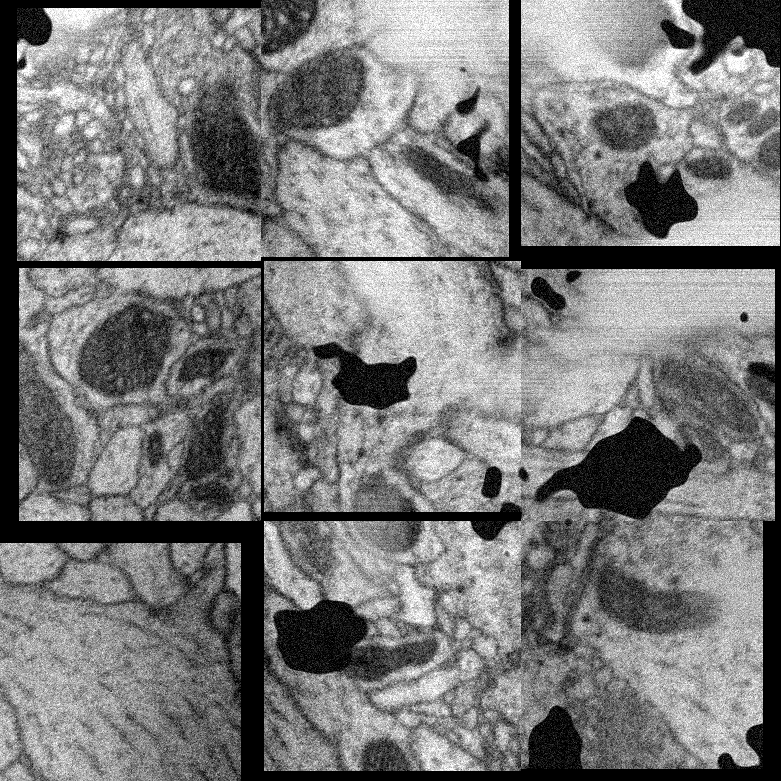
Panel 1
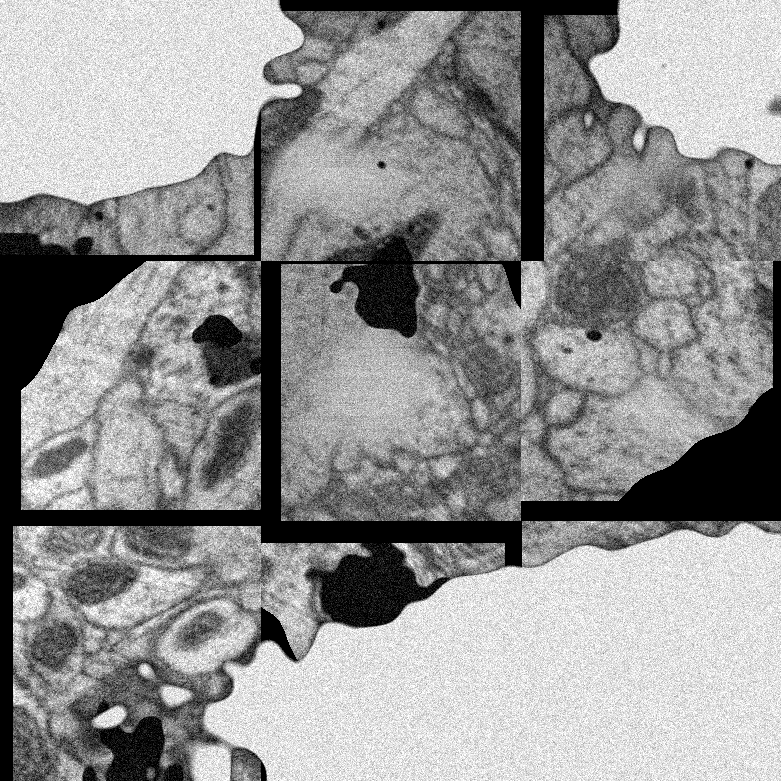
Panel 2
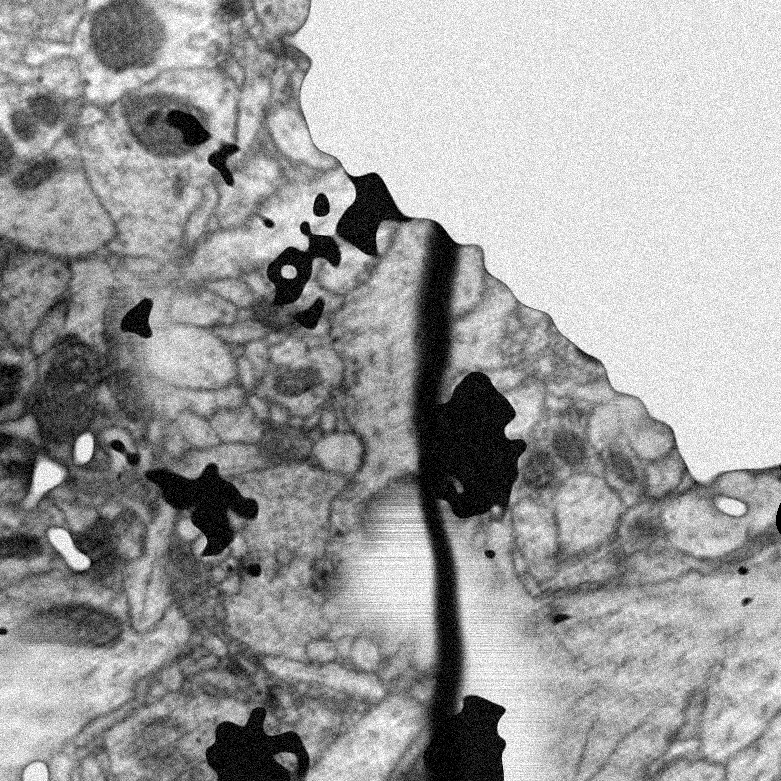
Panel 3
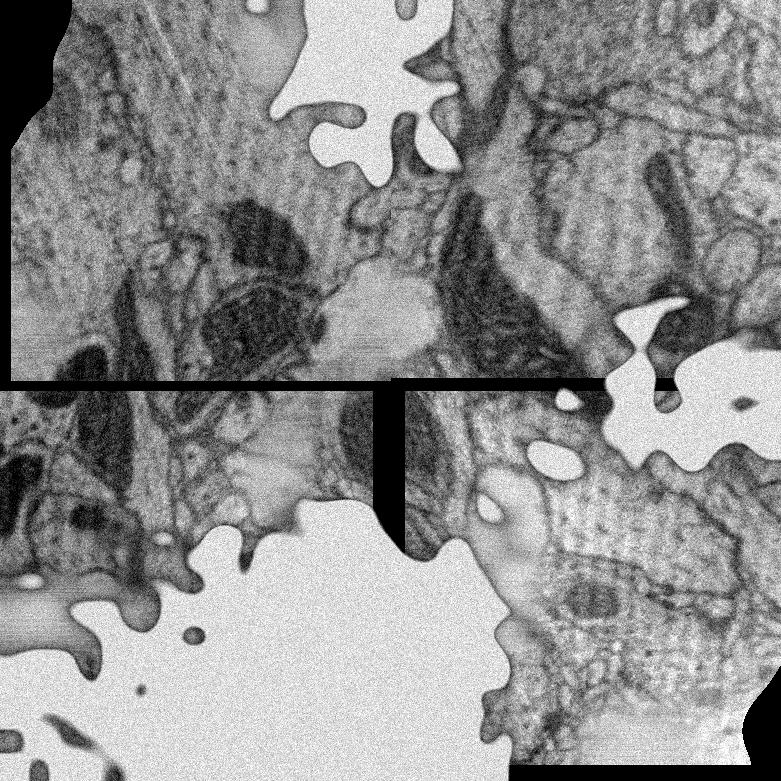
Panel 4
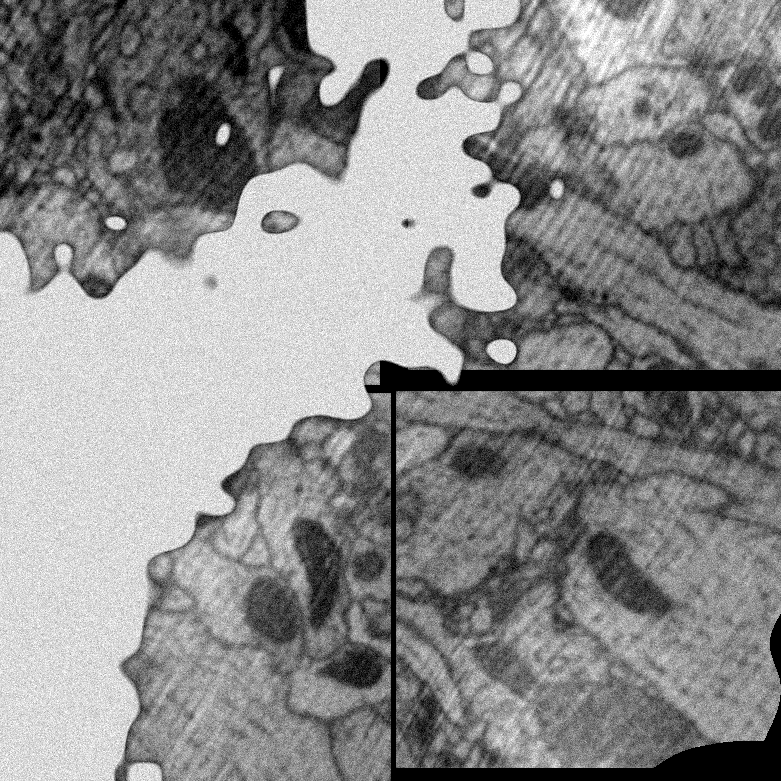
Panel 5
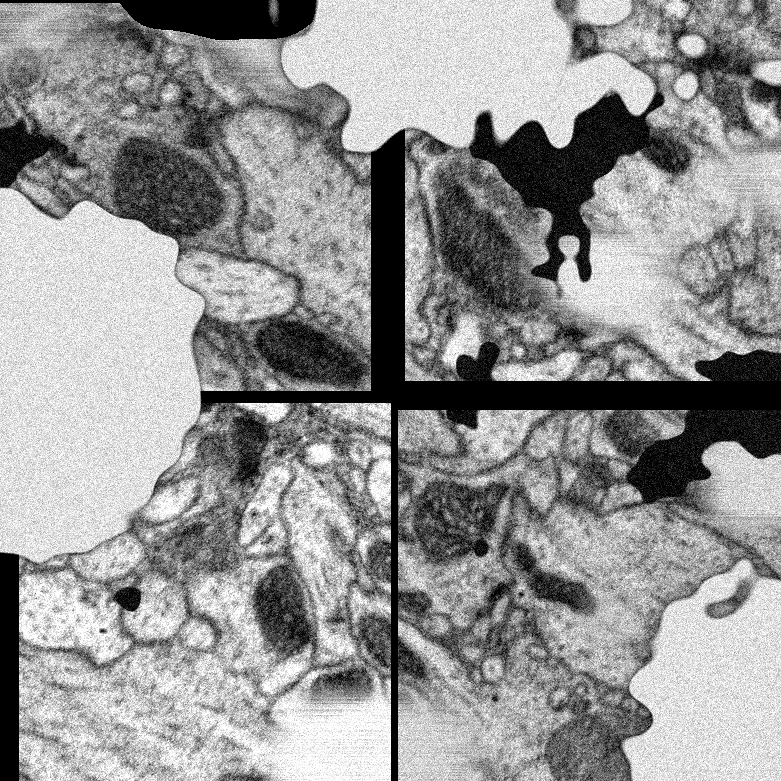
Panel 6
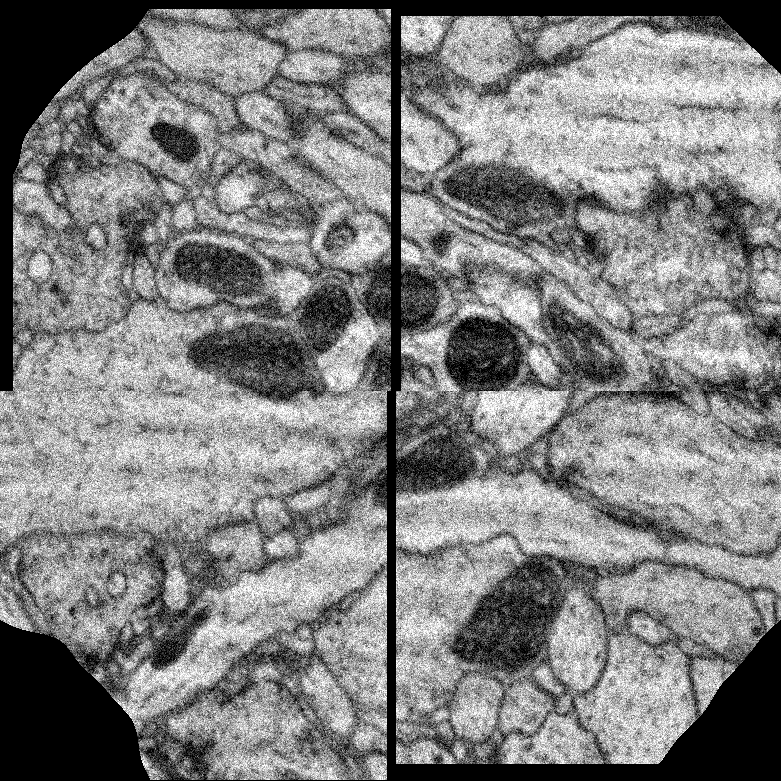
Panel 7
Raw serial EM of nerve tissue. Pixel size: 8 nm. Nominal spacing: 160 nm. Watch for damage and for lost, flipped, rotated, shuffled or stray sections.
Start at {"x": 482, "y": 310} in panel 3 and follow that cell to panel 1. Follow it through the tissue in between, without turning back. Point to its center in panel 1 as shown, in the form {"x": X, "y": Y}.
{"x": 255, "y": 294}

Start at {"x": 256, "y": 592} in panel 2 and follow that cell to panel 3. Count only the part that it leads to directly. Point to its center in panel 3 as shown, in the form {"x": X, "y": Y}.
{"x": 236, "y": 424}

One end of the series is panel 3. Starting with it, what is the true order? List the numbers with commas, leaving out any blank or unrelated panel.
3, 1, 5, 6, 4, 2, 7

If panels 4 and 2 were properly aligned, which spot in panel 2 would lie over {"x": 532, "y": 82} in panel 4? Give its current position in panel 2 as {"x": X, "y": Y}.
{"x": 463, "y": 19}

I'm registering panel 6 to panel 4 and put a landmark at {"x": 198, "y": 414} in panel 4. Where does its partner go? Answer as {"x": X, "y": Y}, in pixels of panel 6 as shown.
{"x": 375, "y": 540}

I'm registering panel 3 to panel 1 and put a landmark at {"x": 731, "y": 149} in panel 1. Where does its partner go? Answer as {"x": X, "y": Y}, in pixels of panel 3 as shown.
{"x": 49, "y": 149}

